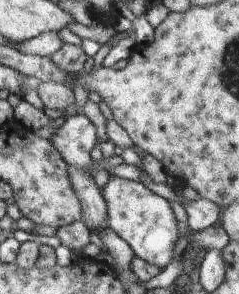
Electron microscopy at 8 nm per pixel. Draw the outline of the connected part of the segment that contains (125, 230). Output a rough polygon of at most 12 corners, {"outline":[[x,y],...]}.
{"outline":[[112,175],[108,228],[161,270],[178,234],[166,199]]}

